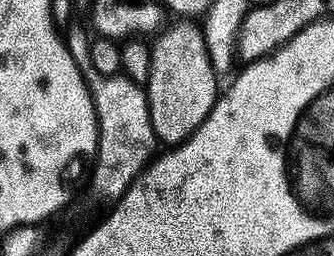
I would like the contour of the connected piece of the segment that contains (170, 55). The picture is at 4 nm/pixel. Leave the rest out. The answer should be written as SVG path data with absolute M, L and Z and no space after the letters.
M197 23L177 24L181 25L170 24L156 38L157 46L152 46L153 62L147 86L154 135L162 146L169 145L165 147L184 145L192 139L219 100L219 75L213 69L202 26Z

